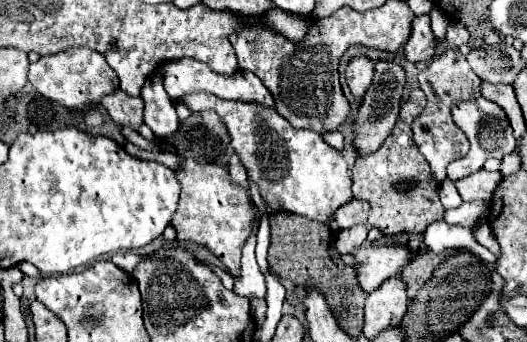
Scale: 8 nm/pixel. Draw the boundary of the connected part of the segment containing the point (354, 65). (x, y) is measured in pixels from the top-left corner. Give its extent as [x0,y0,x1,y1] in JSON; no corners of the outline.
[345,55,373,99]

